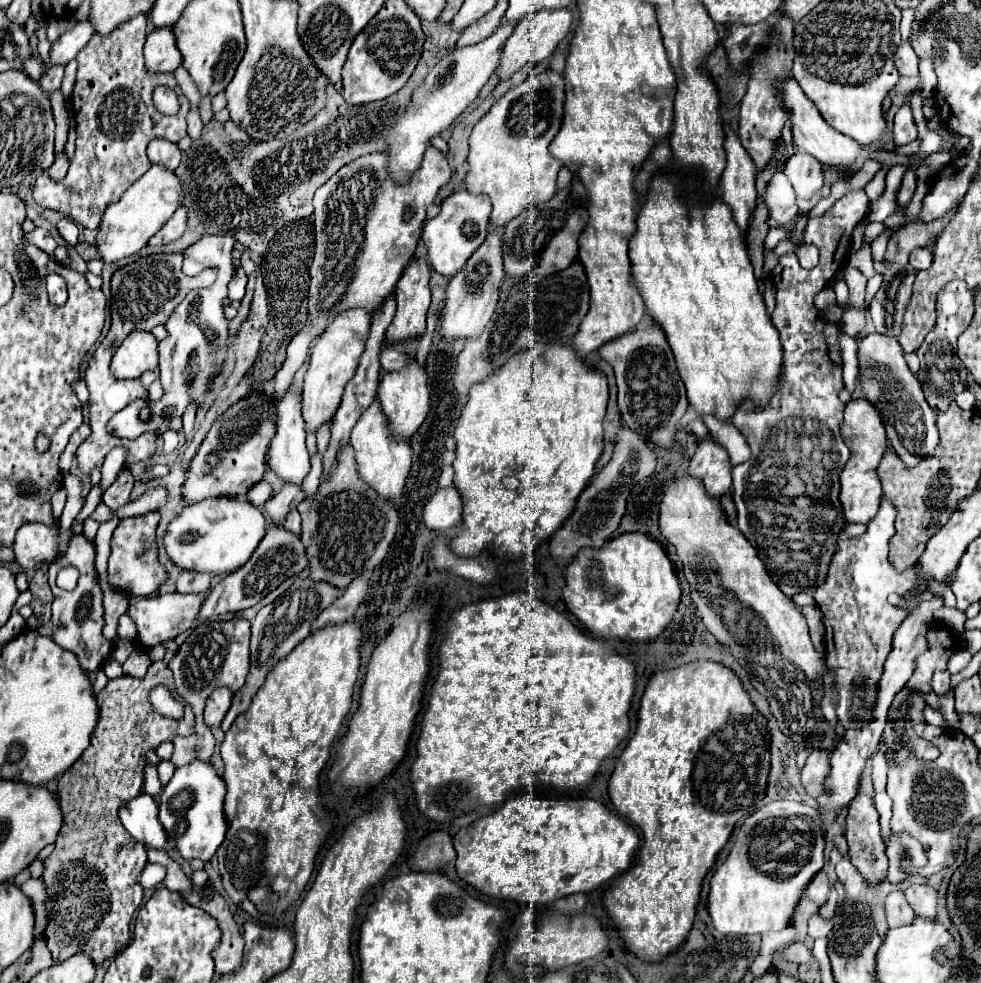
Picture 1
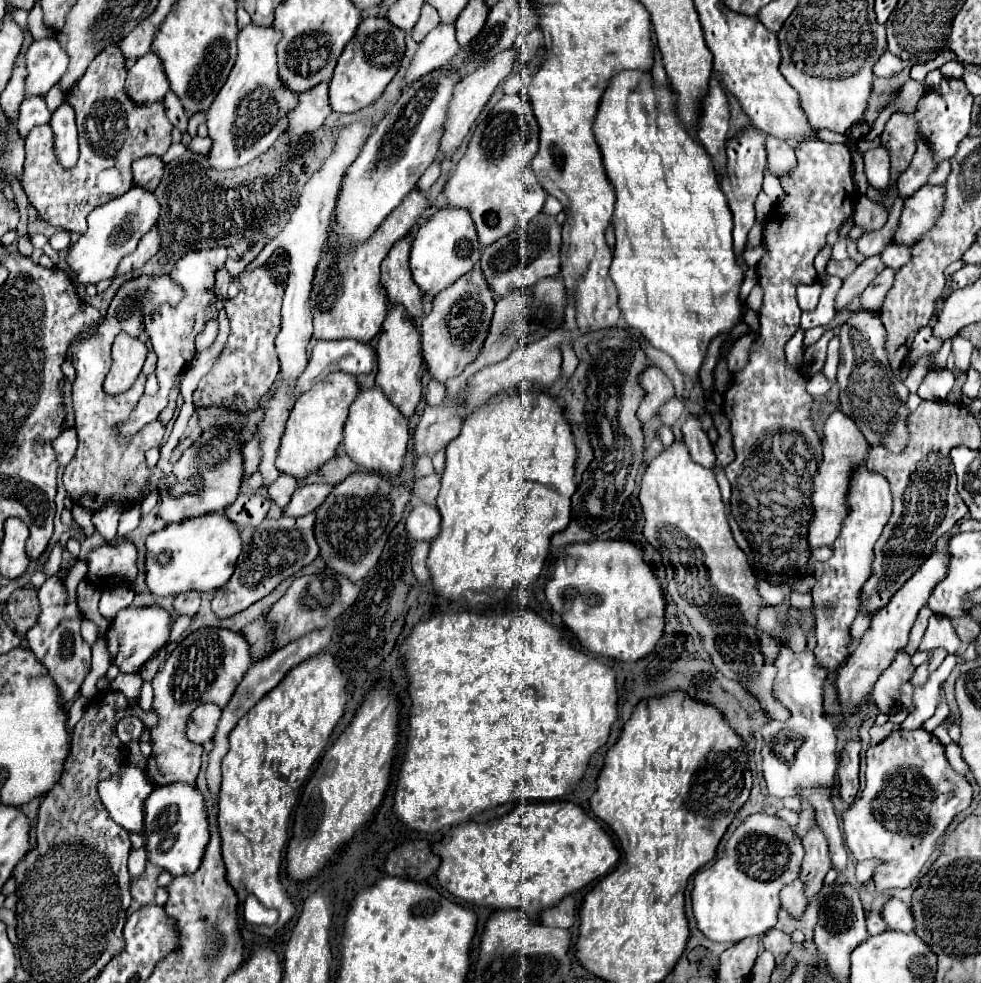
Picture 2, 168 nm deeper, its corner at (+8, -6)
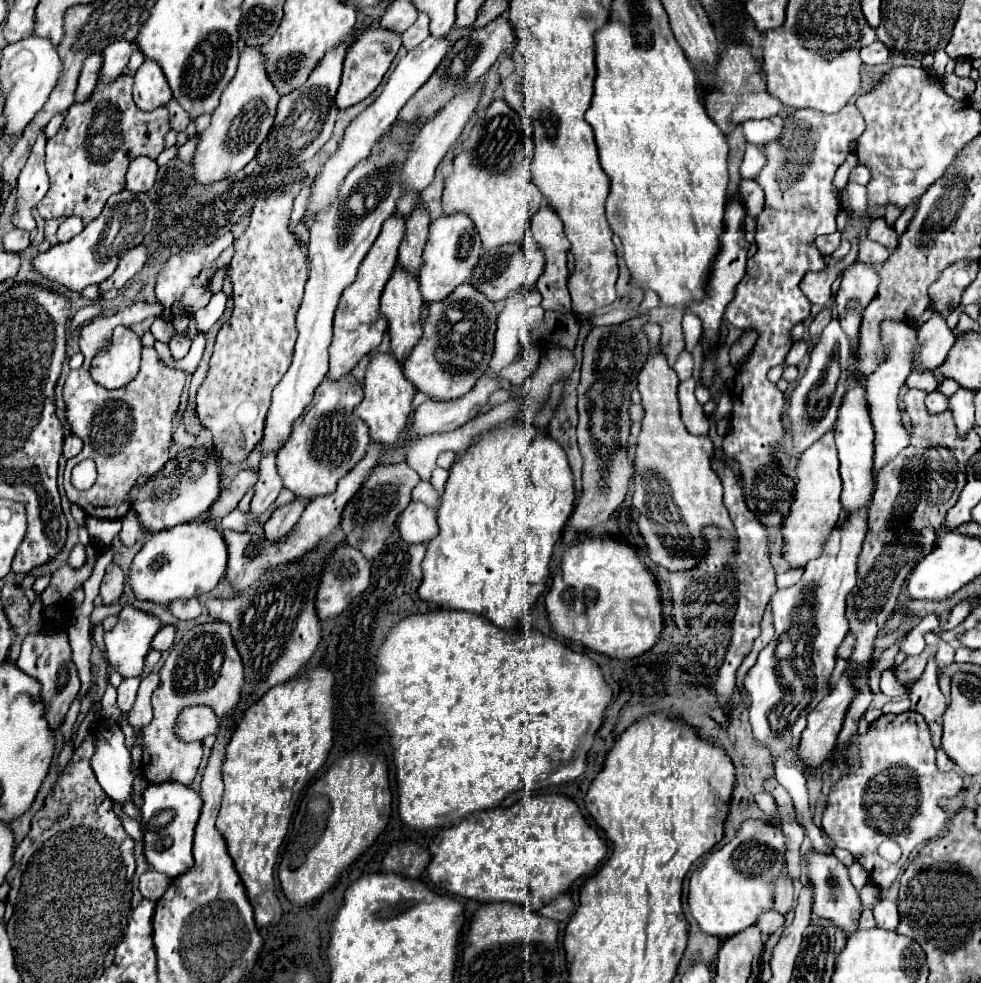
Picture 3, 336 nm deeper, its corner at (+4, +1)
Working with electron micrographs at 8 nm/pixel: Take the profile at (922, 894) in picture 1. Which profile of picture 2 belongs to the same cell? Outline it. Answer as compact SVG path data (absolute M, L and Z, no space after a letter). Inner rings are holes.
M889 899L883 905L883 919L889 925L889 929L905 931L905 933L915 931L915 917L911 905L903 903L901 899Z

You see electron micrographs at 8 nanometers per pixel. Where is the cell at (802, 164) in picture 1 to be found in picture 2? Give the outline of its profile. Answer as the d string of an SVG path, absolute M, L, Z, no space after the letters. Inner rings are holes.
M767 135L767 169L775 177L789 175L795 169L795 151L781 139Z

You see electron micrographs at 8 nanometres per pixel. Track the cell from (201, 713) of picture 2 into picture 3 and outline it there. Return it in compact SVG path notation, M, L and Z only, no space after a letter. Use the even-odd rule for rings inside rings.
M189 706L177 716L175 734L183 742L203 740L209 734L215 734L219 720L209 706Z

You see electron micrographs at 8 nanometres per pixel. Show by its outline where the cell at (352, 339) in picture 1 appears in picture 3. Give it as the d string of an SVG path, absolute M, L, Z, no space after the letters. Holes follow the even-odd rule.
M347 374L339 382L325 380L315 390L313 402L295 422L289 442L277 454L277 472L283 480L283 486L297 498L309 502L313 498L335 492L339 478L351 472L353 466L365 456L371 442L367 424L363 424L353 414L355 406L361 404L361 400L363 388L351 374Z

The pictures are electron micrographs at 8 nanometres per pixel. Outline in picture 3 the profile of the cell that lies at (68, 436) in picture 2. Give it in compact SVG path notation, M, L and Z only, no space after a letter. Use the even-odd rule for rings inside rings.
M67 436L65 438L65 442L63 442L63 456L65 458L73 458L73 456L77 456L79 452L81 452L81 448L83 448L83 442L77 438L77 436Z

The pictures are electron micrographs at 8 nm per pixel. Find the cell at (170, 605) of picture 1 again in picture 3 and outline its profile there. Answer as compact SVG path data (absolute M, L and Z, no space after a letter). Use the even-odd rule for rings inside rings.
M125 606L123 612L119 614L119 622L109 632L105 632L105 652L107 652L107 662L111 664L111 668L117 670L123 678L139 676L145 666L143 662L149 652L149 644L159 628L161 628L161 622L157 616L135 610L133 606Z

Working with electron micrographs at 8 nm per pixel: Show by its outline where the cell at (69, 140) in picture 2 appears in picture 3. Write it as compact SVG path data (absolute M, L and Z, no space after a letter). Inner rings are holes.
M103 52L87 56L87 60L83 64L83 70L81 70L81 78L79 78L79 88L77 88L75 102L85 102L91 96L91 90L97 84L97 74L101 70L101 64L103 64Z

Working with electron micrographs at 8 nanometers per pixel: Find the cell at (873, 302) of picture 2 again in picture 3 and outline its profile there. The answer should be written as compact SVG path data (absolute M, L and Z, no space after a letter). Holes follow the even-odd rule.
M859 236L859 256L857 258L865 264L881 264L889 258L889 252L887 248L883 248L881 244L875 244L867 236Z

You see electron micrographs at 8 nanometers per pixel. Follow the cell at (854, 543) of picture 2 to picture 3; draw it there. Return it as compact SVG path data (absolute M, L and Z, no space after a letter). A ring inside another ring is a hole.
M855 382L855 386L849 388L841 400L839 418L835 424L835 444L839 450L841 478L843 478L841 504L845 512L861 508L873 494L873 428L867 410L869 408L865 402L865 388L861 382Z

